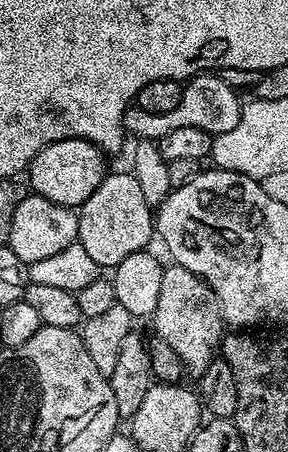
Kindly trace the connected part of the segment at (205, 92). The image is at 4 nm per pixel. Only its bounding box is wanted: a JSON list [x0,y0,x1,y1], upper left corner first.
[124,73,243,140]

